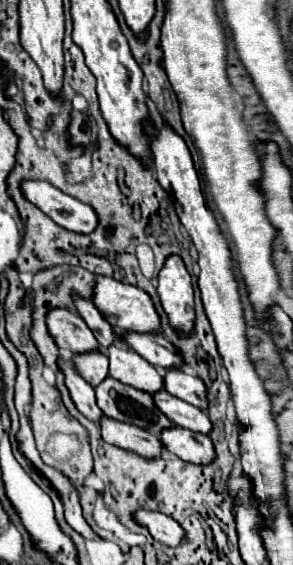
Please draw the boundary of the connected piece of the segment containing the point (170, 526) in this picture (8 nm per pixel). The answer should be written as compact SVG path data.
M138 509L134 513L134 521L150 531L154 541L162 545L178 545L184 539L184 529L176 525L168 515L158 513L158 511L148 511L148 509Z

